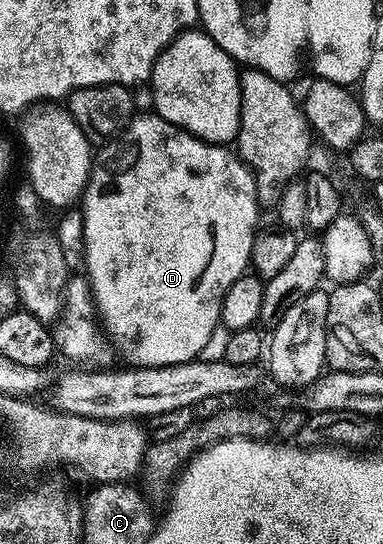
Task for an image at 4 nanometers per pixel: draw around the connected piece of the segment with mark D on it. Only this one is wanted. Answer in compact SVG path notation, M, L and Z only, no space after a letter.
M155 112L138 113L133 121L125 127L123 133L120 135L119 141L121 141L121 143L118 144L117 151L115 151L106 162L98 161L96 165L94 165L93 170L89 174L89 182L85 185L83 205L79 210L82 214L82 220L85 222L85 267L83 270L89 279L89 286L93 290L94 298L97 301L97 311L100 319L103 321L104 327L108 330L108 333L116 339L119 346L119 341L121 341L122 348L134 358L134 363L148 364L150 366L174 366L180 362L192 362L198 357L199 353L203 351L203 346L207 344L209 338L211 338L212 330L216 328L221 321L221 305L223 304L223 296L227 296L227 288L231 288L231 284L235 284L235 280L239 280L239 276L243 276L250 269L251 248L255 244L255 236L259 233L259 225L257 226L257 202L259 203L257 180L254 171L250 170L228 145L205 142L203 139L187 133L183 128L179 128L175 124L163 120Z

